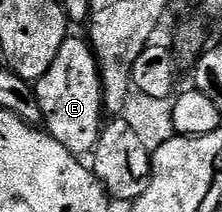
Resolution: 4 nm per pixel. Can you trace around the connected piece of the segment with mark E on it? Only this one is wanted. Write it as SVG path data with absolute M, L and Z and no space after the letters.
M68 36L61 44L61 52L53 59L49 72L34 83L34 91L43 113L42 125L69 152L76 156L90 155L99 143L99 131L105 125L103 108L103 82L99 79L99 64L90 41L83 42L75 36Z

